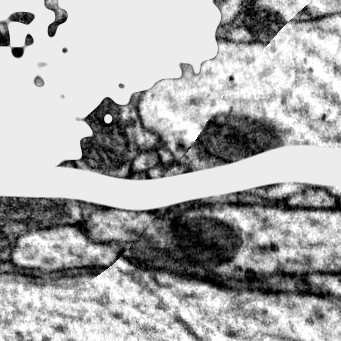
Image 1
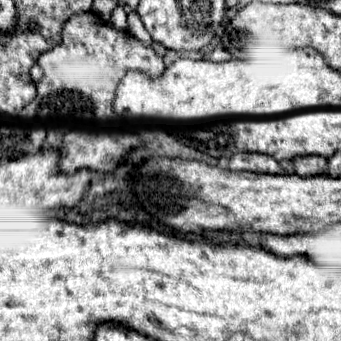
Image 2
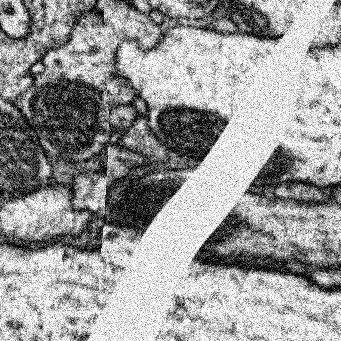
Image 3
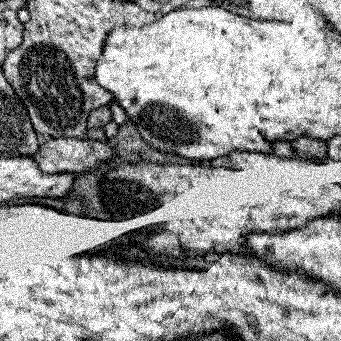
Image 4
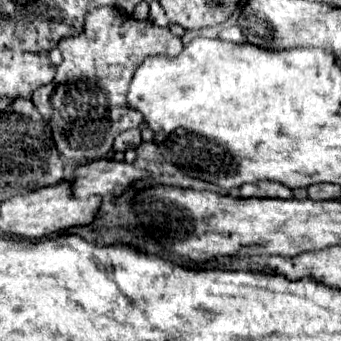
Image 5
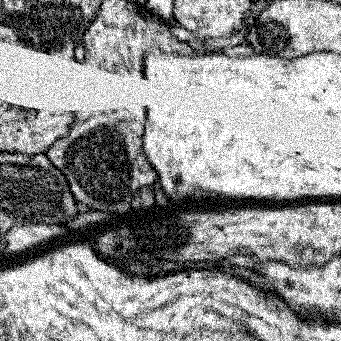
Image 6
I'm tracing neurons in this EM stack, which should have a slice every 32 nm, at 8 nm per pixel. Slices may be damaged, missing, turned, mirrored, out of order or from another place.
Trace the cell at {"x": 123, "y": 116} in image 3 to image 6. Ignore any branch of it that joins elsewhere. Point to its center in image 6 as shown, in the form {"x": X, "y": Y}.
{"x": 145, "y": 199}

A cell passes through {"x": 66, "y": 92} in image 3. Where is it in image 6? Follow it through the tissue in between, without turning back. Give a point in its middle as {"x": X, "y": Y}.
{"x": 104, "y": 156}

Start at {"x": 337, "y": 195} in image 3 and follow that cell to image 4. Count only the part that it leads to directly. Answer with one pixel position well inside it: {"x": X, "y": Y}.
{"x": 305, "y": 147}

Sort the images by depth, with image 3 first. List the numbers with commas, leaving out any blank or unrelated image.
3, 2, 5, 1, 4, 6

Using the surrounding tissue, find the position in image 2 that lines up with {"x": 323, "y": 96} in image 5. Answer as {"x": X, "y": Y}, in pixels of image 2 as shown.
{"x": 310, "y": 88}

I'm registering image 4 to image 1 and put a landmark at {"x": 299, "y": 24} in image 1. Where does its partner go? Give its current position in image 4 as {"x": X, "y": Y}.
{"x": 242, "y": 19}

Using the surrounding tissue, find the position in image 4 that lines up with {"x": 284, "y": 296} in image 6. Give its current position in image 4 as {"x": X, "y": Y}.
{"x": 264, "y": 263}

